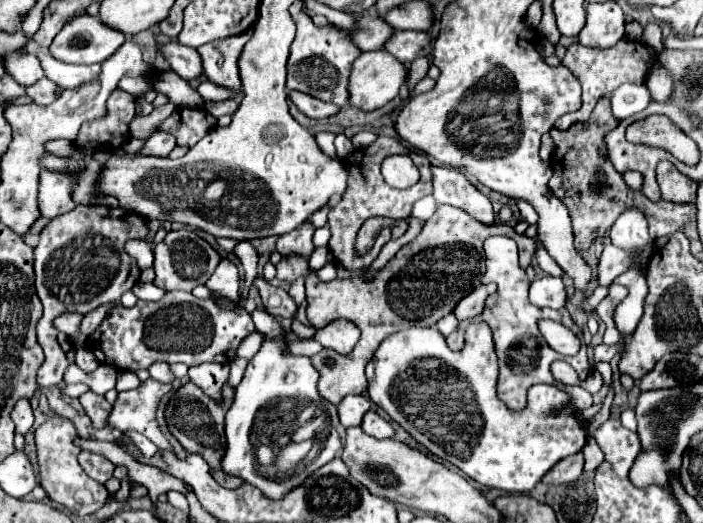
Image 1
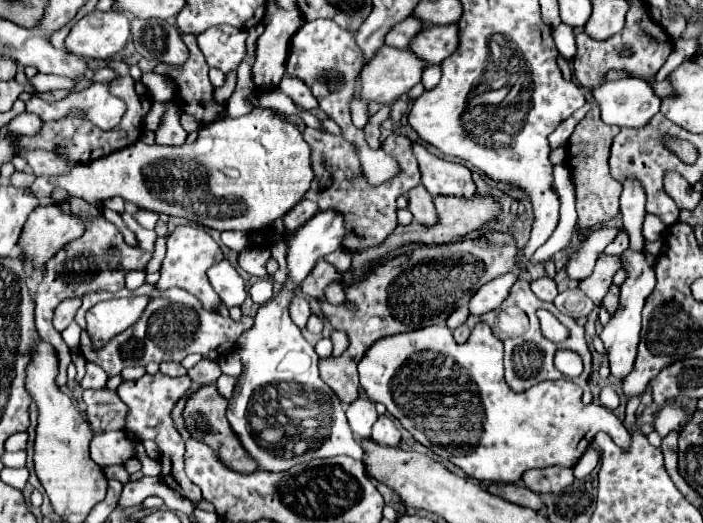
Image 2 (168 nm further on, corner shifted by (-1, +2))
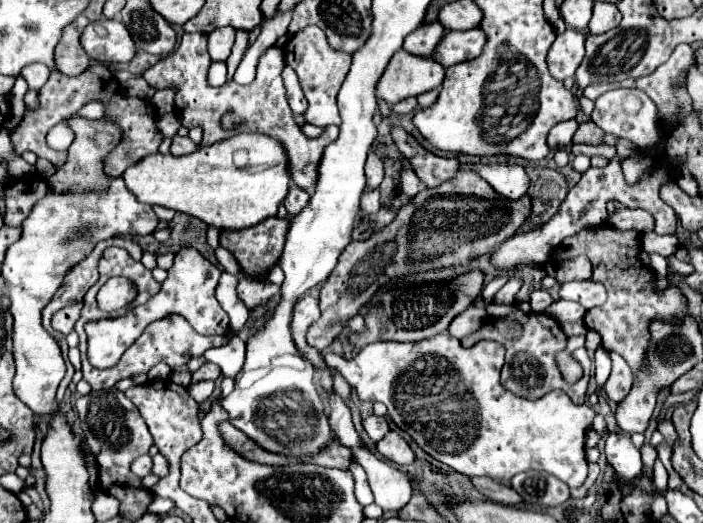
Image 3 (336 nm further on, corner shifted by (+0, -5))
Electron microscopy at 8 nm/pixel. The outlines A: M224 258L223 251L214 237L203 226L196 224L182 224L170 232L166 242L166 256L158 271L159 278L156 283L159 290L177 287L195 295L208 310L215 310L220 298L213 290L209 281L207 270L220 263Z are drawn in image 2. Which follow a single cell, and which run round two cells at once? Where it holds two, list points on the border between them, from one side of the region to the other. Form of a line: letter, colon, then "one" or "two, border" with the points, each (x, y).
A: one

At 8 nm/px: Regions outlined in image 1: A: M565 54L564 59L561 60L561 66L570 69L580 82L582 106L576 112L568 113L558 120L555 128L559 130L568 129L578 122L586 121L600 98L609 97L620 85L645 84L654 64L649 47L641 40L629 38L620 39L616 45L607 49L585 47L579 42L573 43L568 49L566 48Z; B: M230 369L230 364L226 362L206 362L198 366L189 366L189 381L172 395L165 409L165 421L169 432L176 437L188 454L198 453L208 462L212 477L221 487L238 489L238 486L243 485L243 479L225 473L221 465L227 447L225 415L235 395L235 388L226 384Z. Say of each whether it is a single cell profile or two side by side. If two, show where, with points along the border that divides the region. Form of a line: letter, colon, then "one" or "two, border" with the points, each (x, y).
A: one
B: two, border (189, 381), (191, 380), (203, 392), (219, 400), (220, 389), (225, 383)

